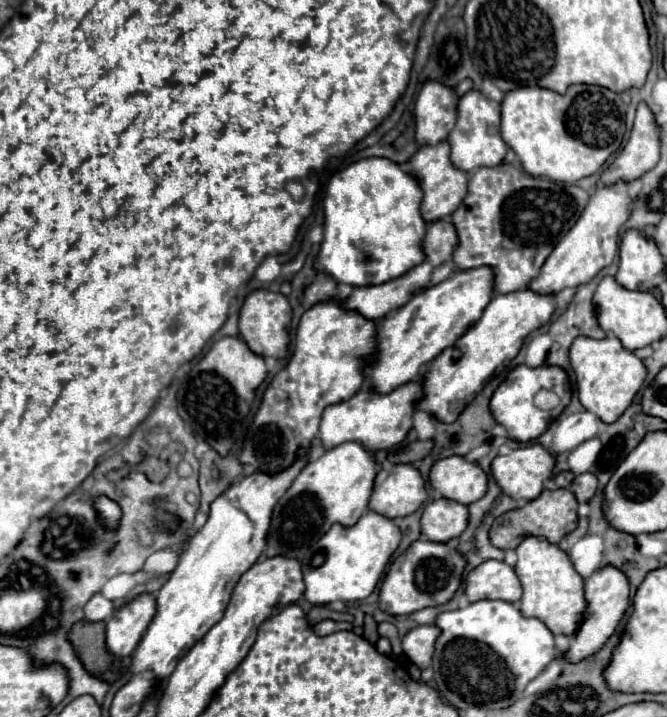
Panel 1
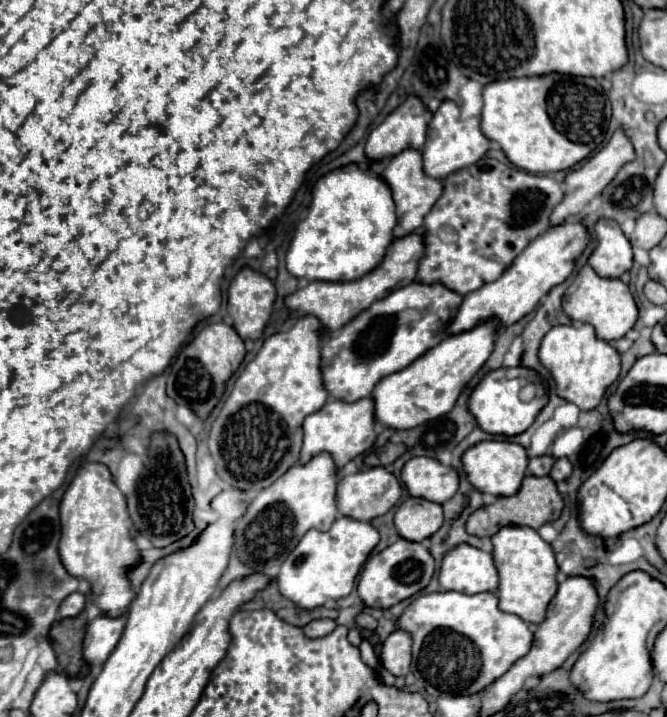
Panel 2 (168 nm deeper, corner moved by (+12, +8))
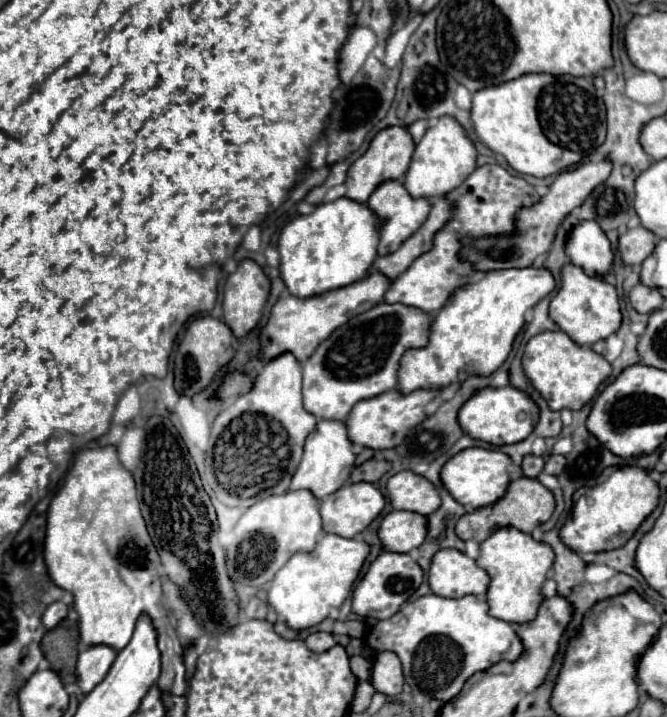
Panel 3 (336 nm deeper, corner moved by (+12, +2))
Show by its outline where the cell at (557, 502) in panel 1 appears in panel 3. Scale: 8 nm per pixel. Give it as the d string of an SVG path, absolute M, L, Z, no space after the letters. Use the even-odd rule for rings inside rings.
M516 478L508 484L508 490L506 494L494 502L494 504L488 504L484 508L478 508L470 514L464 514L458 522L456 522L456 534L458 538L462 540L476 540L476 542L482 542L486 540L494 530L502 528L502 526L514 526L526 534L530 534L536 526L544 524L554 512L554 496L548 488L544 488L538 480L534 478Z

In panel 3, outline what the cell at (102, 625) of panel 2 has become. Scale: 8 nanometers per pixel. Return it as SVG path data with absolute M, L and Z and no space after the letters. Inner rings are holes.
M92 646L80 652L78 664L76 664L76 684L82 694L92 692L94 686L104 680L114 658L116 658L116 652L108 646Z

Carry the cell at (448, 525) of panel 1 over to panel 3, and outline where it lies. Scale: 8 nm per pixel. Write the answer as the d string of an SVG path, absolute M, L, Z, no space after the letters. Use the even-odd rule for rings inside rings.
M392 510L382 518L378 538L388 552L410 552L424 542L426 526L426 518L420 514Z

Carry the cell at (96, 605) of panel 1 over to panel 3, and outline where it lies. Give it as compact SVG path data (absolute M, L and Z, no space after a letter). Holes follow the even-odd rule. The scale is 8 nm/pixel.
M54 602L46 608L46 612L42 614L42 624L46 630L52 630L60 620L64 620L68 614L68 606L64 602Z

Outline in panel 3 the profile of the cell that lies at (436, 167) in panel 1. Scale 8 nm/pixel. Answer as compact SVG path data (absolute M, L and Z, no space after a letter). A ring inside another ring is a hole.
M388 180L372 192L372 196L368 198L368 208L382 220L382 224L378 226L378 232L380 232L378 256L386 256L386 254L396 252L396 248L400 248L400 244L408 236L412 236L412 232L416 232L416 228L420 228L420 224L424 224L424 220L428 218L428 212L430 212L430 202L412 200L412 196L408 196L408 192L404 192L404 186L400 180Z

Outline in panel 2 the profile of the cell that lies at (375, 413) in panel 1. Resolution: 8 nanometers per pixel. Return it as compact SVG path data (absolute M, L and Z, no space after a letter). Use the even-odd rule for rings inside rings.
M340 398L328 400L318 412L308 414L304 418L304 444L300 452L302 464L308 462L318 452L330 452L338 466L344 466L348 460L364 454L376 442L376 414L374 414L374 398L362 398L356 402L344 402Z

